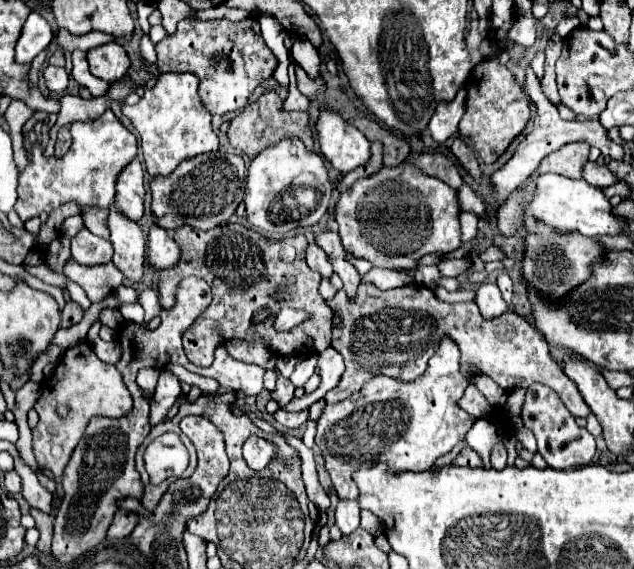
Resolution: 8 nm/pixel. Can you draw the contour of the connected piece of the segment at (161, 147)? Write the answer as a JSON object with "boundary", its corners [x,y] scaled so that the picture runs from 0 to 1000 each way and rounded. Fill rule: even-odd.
{"boundary":[[[256,130],[246,144],[243,155],[230,155],[227,169],[221,172],[221,179],[211,185],[202,185],[196,181],[192,186],[192,197],[208,211],[211,225],[218,228],[221,236],[221,257],[224,257],[224,267],[227,267],[227,288],[233,295],[233,306],[237,309],[268,309],[281,288],[293,278],[306,278],[312,271],[322,271],[322,267],[341,267],[344,264],[344,239],[334,232],[334,204],[331,197],[319,186],[315,172],[312,172],[312,137],[306,130]]]}

